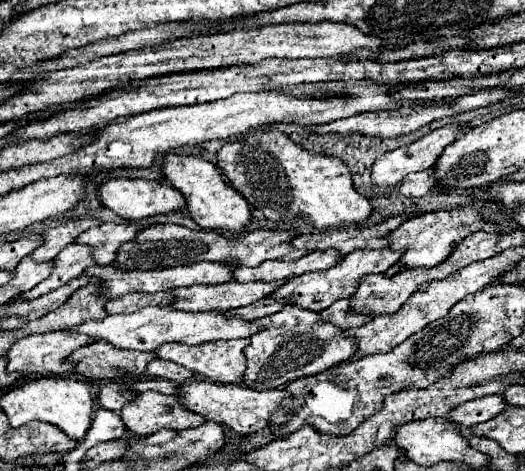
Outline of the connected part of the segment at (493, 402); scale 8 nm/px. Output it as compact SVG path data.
M492 394L492 396L484 396L484 398L464 402L462 406L456 406L454 410L450 410L448 416L452 422L470 428L474 424L486 422L488 418L494 418L504 408L506 408L506 402L502 394Z

